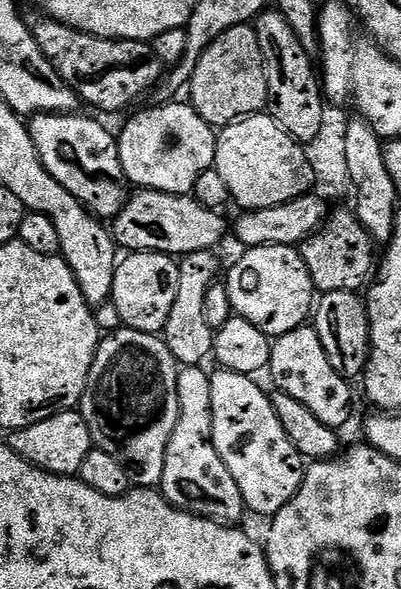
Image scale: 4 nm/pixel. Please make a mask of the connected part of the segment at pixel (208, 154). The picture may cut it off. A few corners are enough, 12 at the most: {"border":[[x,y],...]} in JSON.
{"border":[[191,104],[151,107],[118,133],[125,178],[188,195],[217,130]]}

